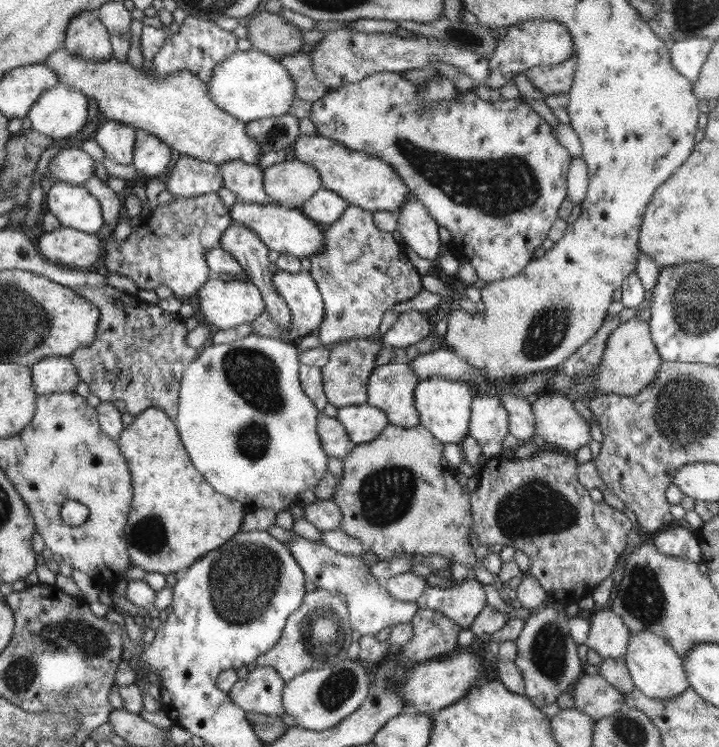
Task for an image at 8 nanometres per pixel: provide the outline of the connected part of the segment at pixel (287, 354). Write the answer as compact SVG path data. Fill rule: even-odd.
M251 334L244 336L244 338L236 339L228 344L211 344L208 343L203 347L202 354L198 356L198 360L194 360L186 370L184 370L184 376L182 376L182 382L179 390L178 400L178 416L173 419L176 423L178 433L180 433L180 439L184 443L184 449L186 453L194 463L194 466L198 469L198 472L205 476L205 479L218 490L222 492L224 496L230 497L236 501L240 501L246 505L248 510L260 509L260 508L272 508L276 512L282 510L288 510L288 506L292 504L301 504L298 497L302 492L306 490L313 490L316 488L316 484L324 478L324 474L328 472L328 455L322 447L322 441L318 437L318 416L320 411L314 405L314 401L310 400L310 397L302 390L302 383L300 383L300 359L299 348L293 342L286 342L282 339L275 339L269 336L258 336Z

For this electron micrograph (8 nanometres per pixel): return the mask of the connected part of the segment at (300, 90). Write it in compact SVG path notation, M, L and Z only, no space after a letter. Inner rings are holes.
M301 50L292 55L284 56L280 62L294 80L296 97L314 103L329 94L330 89L317 78L311 57L311 52Z

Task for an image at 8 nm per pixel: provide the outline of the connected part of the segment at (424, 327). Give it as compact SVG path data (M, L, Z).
M415 310L404 311L399 314L392 328L380 338L388 350L395 347L406 348L431 335L432 327L424 313Z

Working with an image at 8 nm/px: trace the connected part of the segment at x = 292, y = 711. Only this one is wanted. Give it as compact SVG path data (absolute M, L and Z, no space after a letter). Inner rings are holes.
M343 660L341 664L314 669L285 683L282 690L282 703L286 713L296 721L298 727L311 731L324 731L358 710L370 690L371 678L361 661Z

